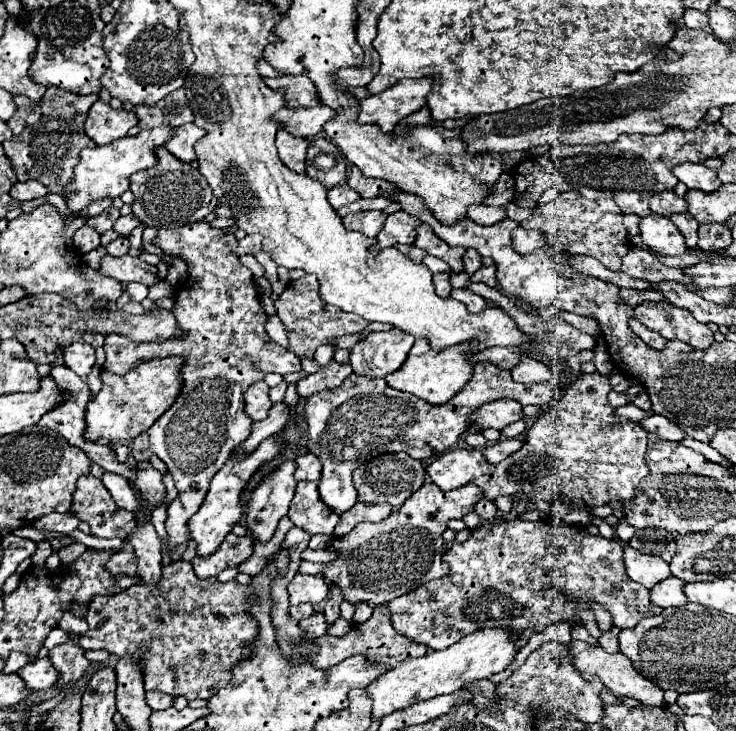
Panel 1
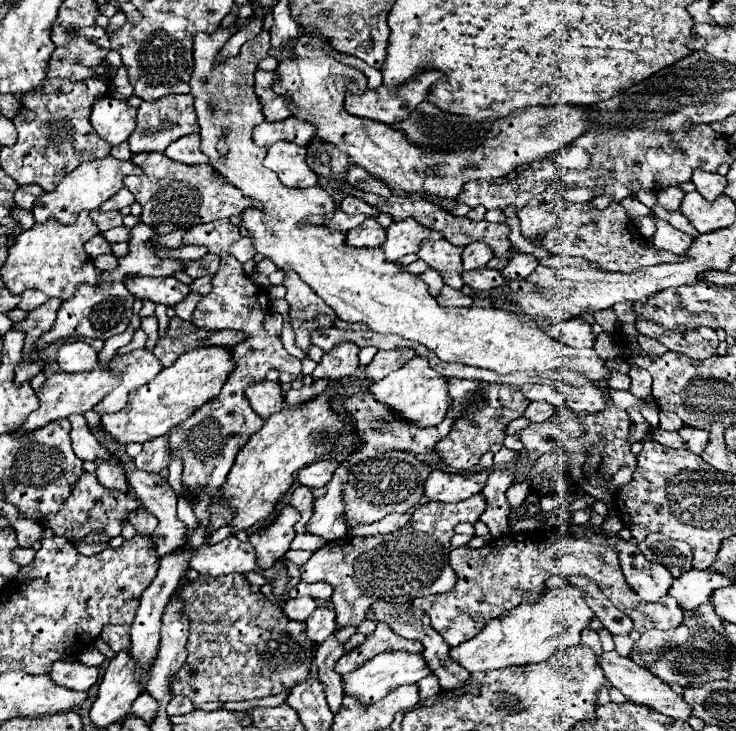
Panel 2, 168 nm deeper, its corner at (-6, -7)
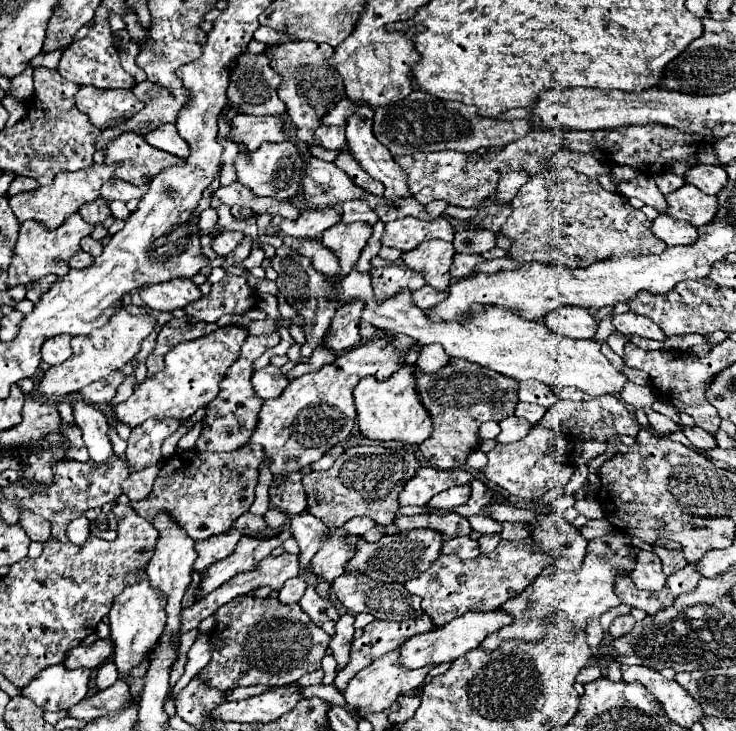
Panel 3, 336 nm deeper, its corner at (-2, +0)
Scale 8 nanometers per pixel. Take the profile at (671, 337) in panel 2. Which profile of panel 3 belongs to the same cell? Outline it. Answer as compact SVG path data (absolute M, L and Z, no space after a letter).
M622 313L622 315L614 315L612 323L616 327L616 331L624 333L624 335L640 335L646 339L658 339L658 341L666 341L666 335L662 333L662 329L658 329L658 325L654 325L650 319L636 315L636 313Z

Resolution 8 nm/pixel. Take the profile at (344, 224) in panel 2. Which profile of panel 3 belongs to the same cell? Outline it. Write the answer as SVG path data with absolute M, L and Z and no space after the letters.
M318 209L318 211L302 211L302 217L298 221L286 221L278 215L272 217L270 225L262 229L262 235L276 235L278 231L290 237L320 237L326 229L340 223L342 215L336 213L336 209Z

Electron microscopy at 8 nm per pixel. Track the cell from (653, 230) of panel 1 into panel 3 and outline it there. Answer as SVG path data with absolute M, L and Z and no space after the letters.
M660 213L652 221L652 233L658 239L662 239L666 245L690 245L698 237L696 227L692 227L688 221L674 219L666 213Z

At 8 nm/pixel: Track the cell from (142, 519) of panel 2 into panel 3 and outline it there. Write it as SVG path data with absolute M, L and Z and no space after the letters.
M150 465L150 467L144 467L140 471L132 471L128 475L128 479L122 481L122 489L128 495L128 499L138 501L142 497L148 497L148 493L152 491L152 485L154 485L154 479L156 479L158 471L160 471L158 465Z

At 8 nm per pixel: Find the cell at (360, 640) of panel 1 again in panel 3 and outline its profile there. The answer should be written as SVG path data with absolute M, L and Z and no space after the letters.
M422 615L412 621L374 621L366 625L364 635L352 641L350 663L346 665L346 669L336 673L334 687L342 693L350 677L354 677L360 669L368 667L374 659L382 657L382 653L398 649L398 645L404 645L410 637L426 633L430 629L434 629L430 615Z

